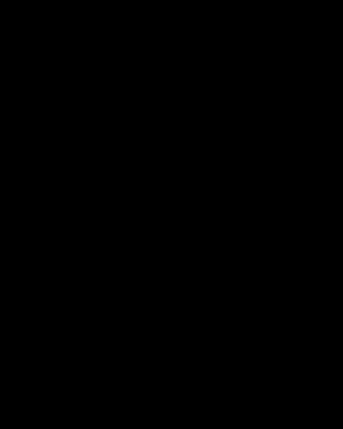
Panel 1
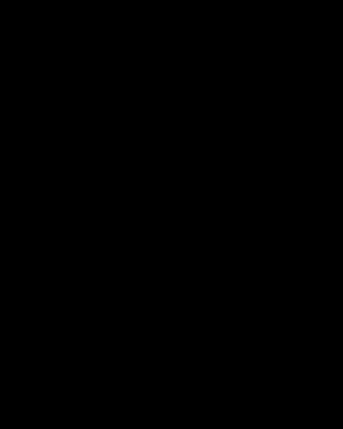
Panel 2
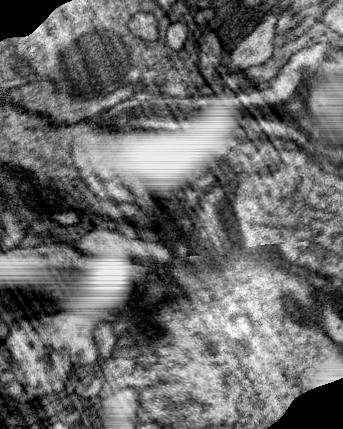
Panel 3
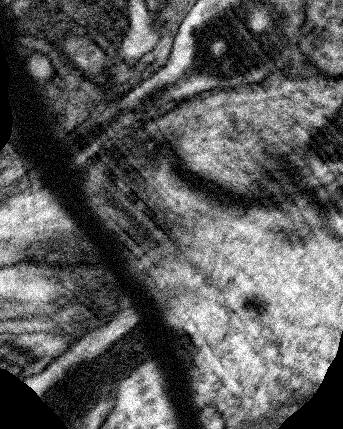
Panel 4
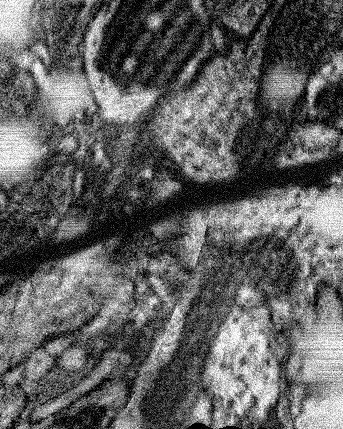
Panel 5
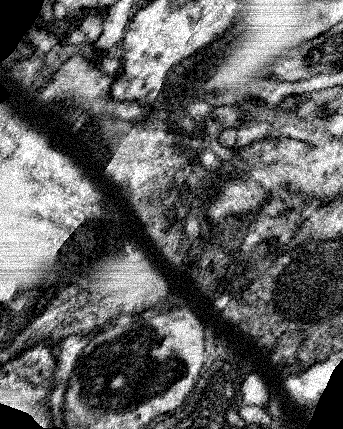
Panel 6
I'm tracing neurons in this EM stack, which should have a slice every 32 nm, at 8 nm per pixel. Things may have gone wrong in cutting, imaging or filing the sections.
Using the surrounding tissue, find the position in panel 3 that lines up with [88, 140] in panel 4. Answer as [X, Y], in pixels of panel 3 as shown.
[172, 114]

